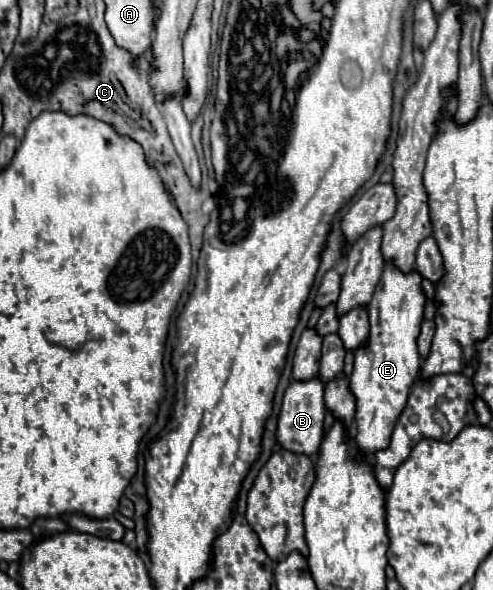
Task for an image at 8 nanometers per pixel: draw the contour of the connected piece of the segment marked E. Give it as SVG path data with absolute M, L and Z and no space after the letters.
M386 262L382 278L376 292L368 304L370 334L364 346L356 348L354 370L350 376L350 388L356 396L356 424L358 434L354 438L360 452L376 452L390 444L390 434L394 422L406 406L406 398L414 380L420 374L420 354L416 348L418 330L424 318L426 296L422 290L422 276L412 272L402 272L394 262Z

